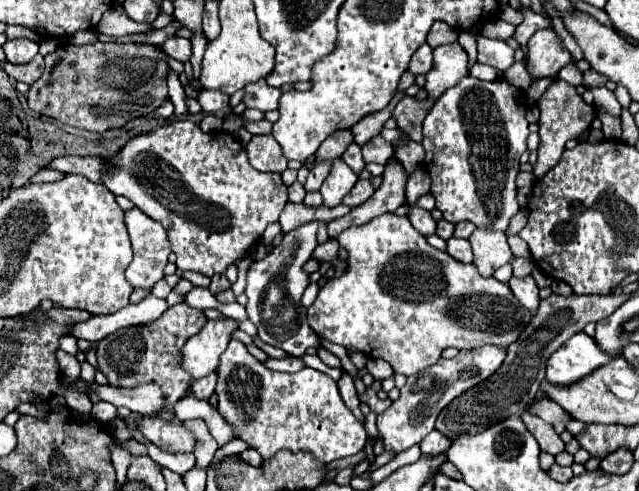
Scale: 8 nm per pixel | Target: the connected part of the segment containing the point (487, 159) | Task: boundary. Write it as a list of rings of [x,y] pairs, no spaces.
[[[471,75],[463,77],[455,87],[447,89],[423,121],[423,147],[425,163],[433,185],[431,193],[435,197],[437,209],[449,223],[471,221],[481,229],[505,231],[509,219],[519,211],[515,199],[515,177],[519,173],[519,157],[527,149],[527,97],[521,89],[515,89],[503,79],[479,81]]]

